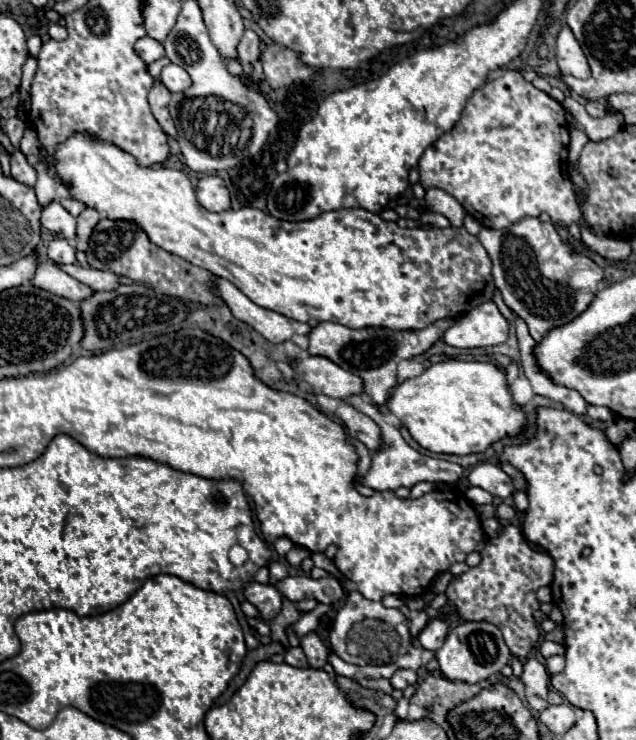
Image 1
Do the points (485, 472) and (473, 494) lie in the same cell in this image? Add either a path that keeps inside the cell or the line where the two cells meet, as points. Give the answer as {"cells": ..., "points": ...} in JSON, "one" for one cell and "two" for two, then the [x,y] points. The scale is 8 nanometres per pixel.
{"cells":"two","points":[[467,485],[481,487],[482,489],[484,489],[484,491],[488,491],[488,493],[491,493],[497,500]]}

